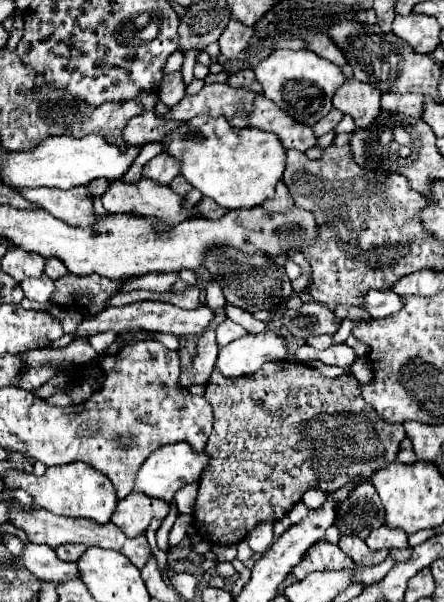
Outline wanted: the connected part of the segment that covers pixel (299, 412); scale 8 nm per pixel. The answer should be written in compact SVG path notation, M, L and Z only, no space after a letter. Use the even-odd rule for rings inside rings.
M273 361L273 363L265 363L257 373L253 375L245 375L241 379L225 379L225 375L221 375L217 369L211 373L205 395L207 403L213 407L213 415L215 415L215 423L213 423L213 433L207 441L205 451L209 453L211 461L209 467L203 471L201 481L199 481L199 493L197 493L197 503L195 503L195 511L193 511L193 521L195 521L195 529L197 533L207 539L213 545L237 545L235 541L243 541L247 537L247 533L263 521L279 521L283 519L291 507L295 503L301 501L301 495L313 487L313 489L321 489L325 493L333 493L339 487L343 487L345 483L349 483L355 477L363 477L369 479L375 471L387 467L389 463L393 463L397 459L397 451L399 451L399 443L405 439L405 429L403 425L391 425L385 423L373 407L369 407L369 403L363 401L361 395L361 387L357 383L357 379L353 375L343 375L339 379L327 379L323 377L317 369L305 365L305 363L297 363L297 361Z

